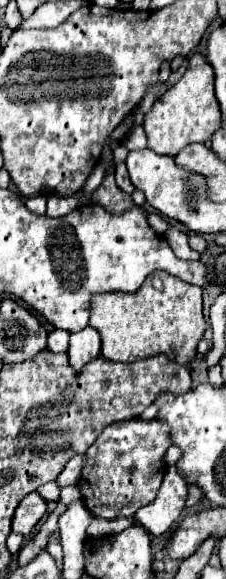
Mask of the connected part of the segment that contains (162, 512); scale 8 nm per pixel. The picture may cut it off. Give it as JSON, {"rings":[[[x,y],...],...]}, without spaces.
{"rings":[[[176,466],[166,468],[166,476],[158,496],[136,512],[136,522],[152,536],[162,536],[180,518],[188,496],[188,482]]]}

